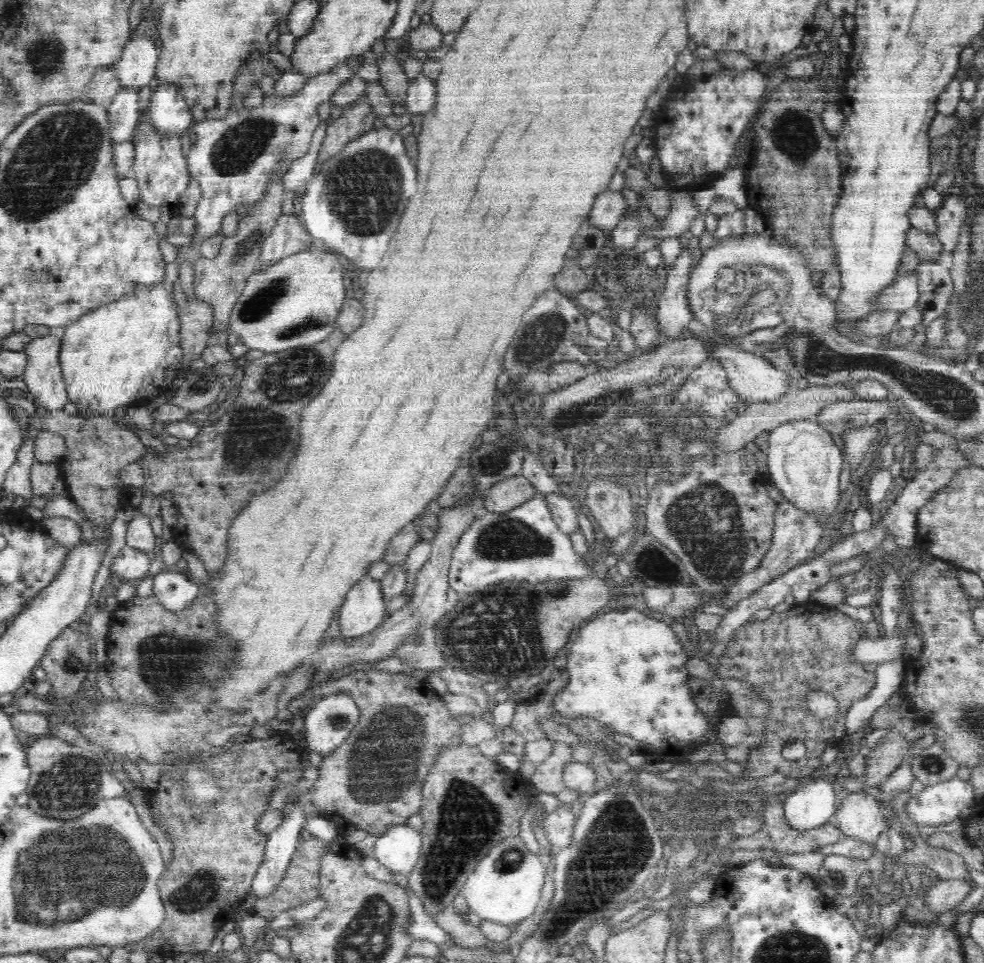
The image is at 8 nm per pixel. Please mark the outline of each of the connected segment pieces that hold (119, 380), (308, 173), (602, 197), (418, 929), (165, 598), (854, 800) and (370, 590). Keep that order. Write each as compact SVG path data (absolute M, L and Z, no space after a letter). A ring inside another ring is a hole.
M162 282L147 290L138 288L132 295L86 312L76 322L55 329L60 339L59 363L72 408L104 414L132 405L146 396L167 395L174 373L182 366L184 351L180 346L180 317L172 287Z
M331 119L320 121L318 128L316 128L314 134L312 134L312 140L310 140L310 146L306 154L294 160L288 172L282 177L282 180L284 180L284 190L286 190L288 194L293 194L314 178L319 149L326 135L327 125L330 121Z
M606 190L596 196L596 202L587 216L587 221L602 231L612 231L618 221L624 218L624 210L628 210L622 192Z
M416 898L414 902L416 902L416 906L414 904L410 906L411 921L410 926L406 928L406 933L412 940L428 940L428 942L435 942L439 946L449 944L451 942L450 935L437 924L434 918L428 915L422 901Z
M162 570L153 576L153 595L170 612L190 606L198 596L200 586L199 581L180 570Z
M872 791L849 794L842 800L832 821L845 837L852 837L868 844L875 844L878 837L889 830Z
M369 576L360 580L347 592L340 607L340 638L359 641L376 630L384 620L385 605L380 581Z

